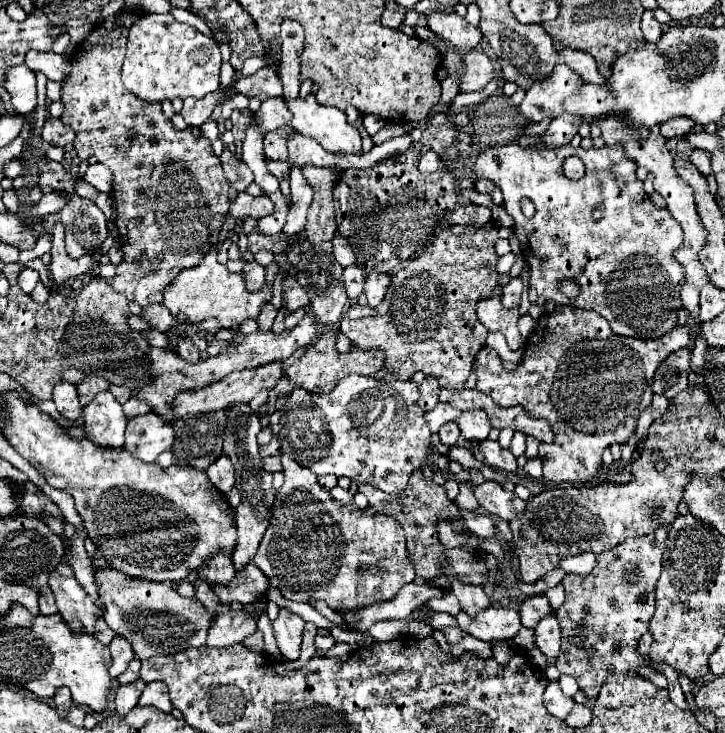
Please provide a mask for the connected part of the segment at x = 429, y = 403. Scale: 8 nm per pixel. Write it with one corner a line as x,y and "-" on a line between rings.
427,376
427,378
419,384
419,390
421,390
421,402
419,402
419,406
421,406
423,412
429,412
429,410
435,408
435,404
439,402
439,396
437,396
437,390
439,390
439,388
441,388
441,386
439,386
437,378
433,378
433,376

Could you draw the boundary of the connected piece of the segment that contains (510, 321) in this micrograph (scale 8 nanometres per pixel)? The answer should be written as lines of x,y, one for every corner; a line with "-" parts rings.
497,292
493,294
493,298
483,300
477,304
477,316
483,322
483,326
489,332
501,332
507,338
507,344
511,350
519,350
519,328
517,328
517,320
519,320
519,312
517,310
507,310

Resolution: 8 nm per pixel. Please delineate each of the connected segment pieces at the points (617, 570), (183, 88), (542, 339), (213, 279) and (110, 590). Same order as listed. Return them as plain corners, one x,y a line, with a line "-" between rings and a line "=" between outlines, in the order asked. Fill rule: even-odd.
659,526
653,534
641,536
641,538
627,538
621,542
621,546
615,546
613,550
597,556
597,570
593,570
589,576
577,576
577,574
567,574
563,578
563,588
565,588
565,602
557,608
555,616
559,618
559,626
563,632
563,642
561,650
563,654
557,656
557,668
561,674
573,676
579,684
579,688
585,692
587,698
595,698
601,690
601,684
611,672
635,672
639,668
653,668
661,672
669,684
679,684
677,680
677,670
671,666
665,666
663,662
653,662
651,658
643,658
639,654
639,640
641,636
649,630
649,620
655,612
655,584
661,574
661,562
663,562
663,550
667,542
667,526
=
141,14
139,20
129,28
127,36
127,56
123,62
123,84
125,88
135,94
137,98
145,102
163,102
163,100
173,100
173,98
203,98
207,94
217,90
219,86
219,75
221,68
221,54
219,54
219,44
195,30
189,24
177,22
171,14
-
167,56
175,56
175,64
171,68
167,66
=
557,306
555,312
539,318
539,326
531,341
524,349
523,360
515,370
501,368
501,360
497,352
489,352
485,346
477,354
477,390
489,394
499,406
515,406
521,404
529,416
545,418
553,426
555,440
551,444
541,444
541,464
543,464
543,480
545,482
571,482
585,484
597,476
601,468
601,454
613,442
627,442
635,432
637,418
641,410
645,410
653,398
653,374
657,366
679,348
689,346
691,336
687,326
677,326
671,334
665,334
657,340
637,340
625,338
611,332
609,322
597,312
585,312
573,306
=
211,248
203,262
195,268
183,270
177,274
177,278
165,288
163,294
163,306
169,308
173,318
185,316
189,322
201,322
207,318
217,318
223,328
229,328
233,322
241,324
247,318
259,316
259,310
265,302
271,300
271,288
265,286
259,292
247,292
245,282
241,274
233,274
227,270
227,266
217,262
217,250
=
95,568
95,582
99,598
105,606
105,622
117,636
127,638
133,646
135,658
145,660
157,654
175,654
187,648
205,644
207,630
213,618
207,616
201,602
195,598
183,598
175,588
165,582
135,580
113,568

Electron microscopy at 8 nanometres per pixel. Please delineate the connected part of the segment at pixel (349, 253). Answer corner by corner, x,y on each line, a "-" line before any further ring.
335,236
331,242
333,242
333,254
335,254
335,260
337,260
341,266
355,264
355,254
353,254
353,248
349,246
349,242
345,242
345,238

